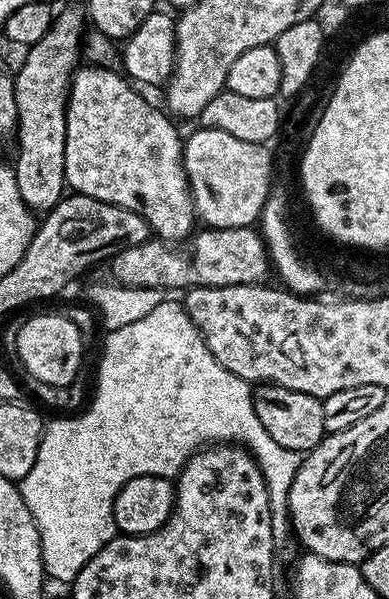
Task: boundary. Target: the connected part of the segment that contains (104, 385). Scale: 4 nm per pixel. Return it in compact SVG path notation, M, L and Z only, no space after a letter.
M163 298L160 304L153 307L144 318L139 318L136 322L129 323L128 326L123 326L115 332L107 331L104 337L106 337L106 345L102 348L102 361L98 364L98 389L94 392L94 401L91 402L90 409L87 412L80 413L79 416L70 416L67 420L54 420L51 424L49 421L43 427L40 450L36 450L36 462L32 462L32 468L28 470L28 474L24 479L20 481L24 502L40 530L42 564L46 568L47 577L51 581L54 579L72 582L78 577L80 570L84 570L87 562L103 546L114 540L116 535L114 499L118 496L118 491L120 491L124 482L141 476L177 477L183 466L186 465L186 461L195 452L199 451L203 446L210 446L215 442L233 442L248 449L264 474L264 482L268 490L268 502L270 503L270 521L276 526L285 525L288 520L287 504L288 494L292 490L292 478L296 478L298 467L302 465L303 457L296 450L288 450L284 446L280 446L280 442L276 442L269 436L268 430L264 430L264 426L260 426L260 418L256 418L256 410L254 409L251 385L247 381L241 380L236 374L224 370L224 366L220 366L220 362L216 362L216 358L212 358L212 350L208 350L204 338L196 330L196 326L192 322L192 318L186 313L185 307L179 301L177 304L176 301L170 300L170 298Z

